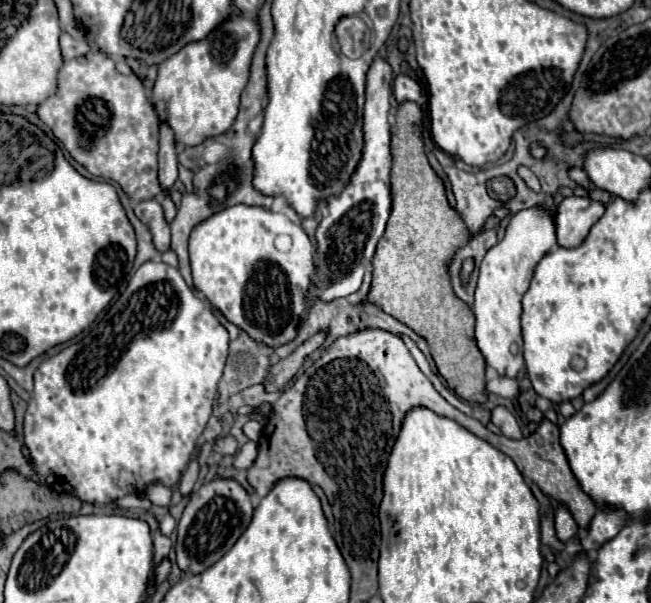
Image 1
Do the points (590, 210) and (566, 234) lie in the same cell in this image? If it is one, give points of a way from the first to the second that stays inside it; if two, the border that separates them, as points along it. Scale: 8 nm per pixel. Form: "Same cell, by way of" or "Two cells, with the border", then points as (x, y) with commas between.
Same cell, by way of (578, 226)

